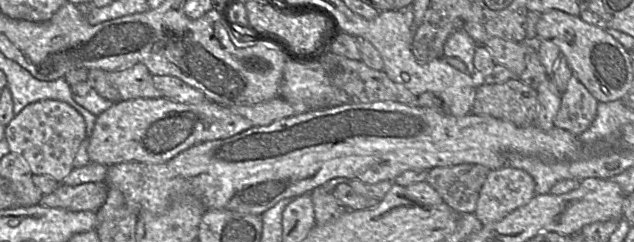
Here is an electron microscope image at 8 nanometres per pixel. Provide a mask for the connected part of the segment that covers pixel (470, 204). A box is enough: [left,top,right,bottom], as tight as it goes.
[425,163,490,214]

